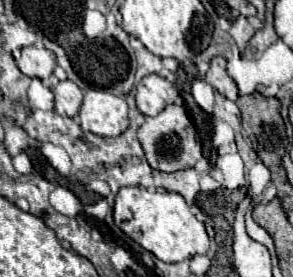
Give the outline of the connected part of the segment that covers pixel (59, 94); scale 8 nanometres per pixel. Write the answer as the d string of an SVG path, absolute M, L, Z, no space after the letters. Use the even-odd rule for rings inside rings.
M64 80L54 88L54 102L56 102L54 110L58 114L76 116L80 104L82 104L82 90L74 82Z

